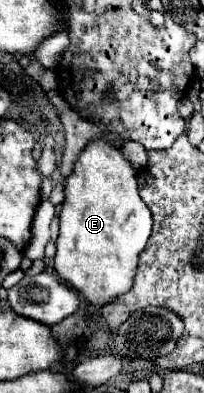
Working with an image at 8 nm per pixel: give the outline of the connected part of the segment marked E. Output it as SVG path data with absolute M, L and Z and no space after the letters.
M93 141L89 143L83 153L79 155L73 173L67 177L65 183L65 201L61 207L61 229L57 237L57 253L53 259L53 271L59 279L75 287L77 293L81 293L87 301L89 315L101 313L101 307L111 303L113 299L125 295L129 287L133 285L139 255L145 249L145 243L151 235L151 211L141 201L137 191L137 171L133 165L123 157L121 149L113 147L107 141Z

